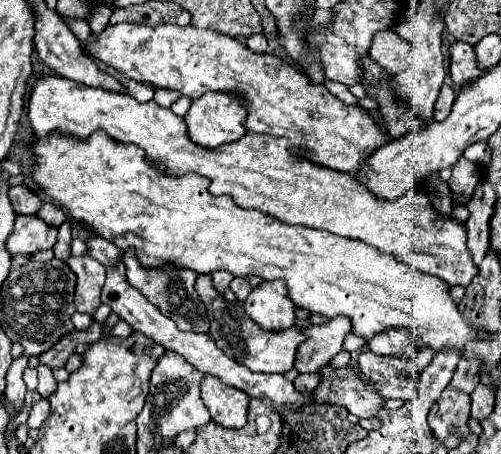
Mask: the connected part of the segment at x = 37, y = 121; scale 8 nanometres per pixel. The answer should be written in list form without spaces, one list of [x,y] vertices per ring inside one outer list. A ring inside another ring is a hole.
[[[44,77],[36,81],[30,93],[28,117],[38,137],[60,133],[62,137],[86,141],[90,133],[102,129],[118,143],[132,143],[144,149],[146,161],[152,165],[162,163],[168,177],[200,173],[212,181],[210,191],[214,195],[228,193],[238,205],[258,209],[284,223],[310,225],[342,237],[360,239],[384,253],[392,253],[398,261],[422,273],[444,279],[452,287],[466,287],[478,275],[478,267],[466,247],[466,225],[452,215],[438,217],[440,213],[432,209],[422,189],[408,191],[394,201],[378,199],[354,175],[316,165],[300,157],[300,153],[292,153],[282,139],[246,133],[238,141],[206,149],[188,139],[184,119],[156,101],[138,103],[126,93],[94,89],[66,77]]]

